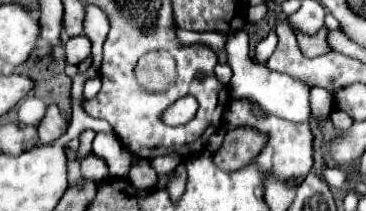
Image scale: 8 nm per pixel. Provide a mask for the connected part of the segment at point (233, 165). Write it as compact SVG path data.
M242 127L242 129L232 129L226 133L224 143L220 149L214 153L214 165L222 167L226 172L235 172L252 161L252 157L258 155L262 149L266 137L254 129Z

